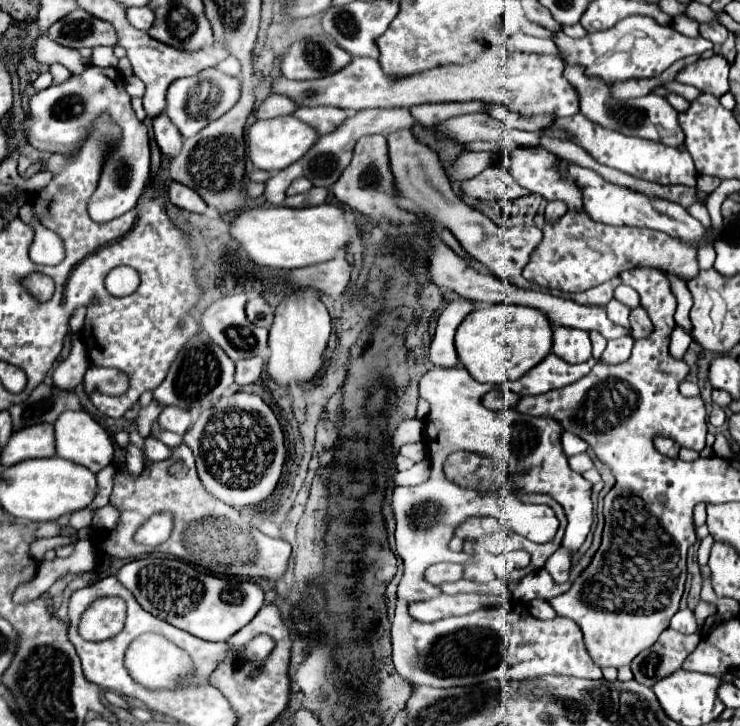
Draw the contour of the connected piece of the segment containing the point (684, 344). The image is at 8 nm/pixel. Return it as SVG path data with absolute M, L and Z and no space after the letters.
M675 325L675 329L671 331L671 343L669 343L669 353L671 353L671 357L673 357L673 359L681 359L691 341L693 341L693 339L689 337L689 333L685 333L681 327Z

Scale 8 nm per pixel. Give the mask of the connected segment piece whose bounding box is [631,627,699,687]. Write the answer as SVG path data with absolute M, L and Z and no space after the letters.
M667 627L653 647L647 651L641 651L633 663L631 671L635 675L635 681L639 681L645 687L653 687L659 679L675 673L685 657L697 647L699 635L683 635Z

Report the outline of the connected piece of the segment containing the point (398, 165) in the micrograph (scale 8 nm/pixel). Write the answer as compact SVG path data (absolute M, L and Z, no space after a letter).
M395 131L389 135L389 157L391 157L391 169L395 175L395 185L399 189L399 195L411 199L425 215L431 219L443 223L461 243L463 251L469 253L469 257L483 267L487 267L493 275L503 279L505 283L533 289L533 283L525 281L521 271L529 263L531 253L539 245L543 231L539 227L501 227L495 225L489 217L483 213L467 207L451 189L447 175L439 163L439 157L433 149L419 143L411 131Z

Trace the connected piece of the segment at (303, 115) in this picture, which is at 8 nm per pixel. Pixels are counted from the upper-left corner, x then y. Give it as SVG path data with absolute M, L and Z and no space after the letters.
M299 107L293 115L315 127L319 135L335 131L335 127L339 127L339 123L343 123L343 119L349 117L349 113L339 107Z

